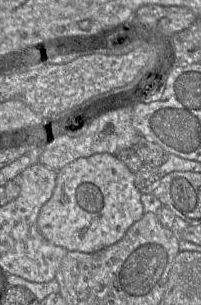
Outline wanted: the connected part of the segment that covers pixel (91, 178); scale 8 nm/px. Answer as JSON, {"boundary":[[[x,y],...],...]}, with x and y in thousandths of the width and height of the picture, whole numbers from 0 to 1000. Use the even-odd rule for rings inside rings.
{"boundary":[[[488,502],[393,518],[284,561],[269,630],[199,689],[184,744],[234,790],[333,823],[473,830],[592,793],[632,754],[716,708],[701,643],[672,610],[672,567],[577,508]]]}

